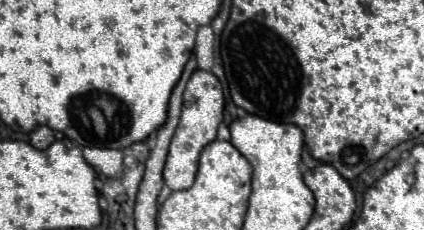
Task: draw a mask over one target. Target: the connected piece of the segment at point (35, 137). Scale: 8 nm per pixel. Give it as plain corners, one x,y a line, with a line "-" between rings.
39,126
39,130
31,132
31,144
37,150
47,150
55,142
55,132
47,126

